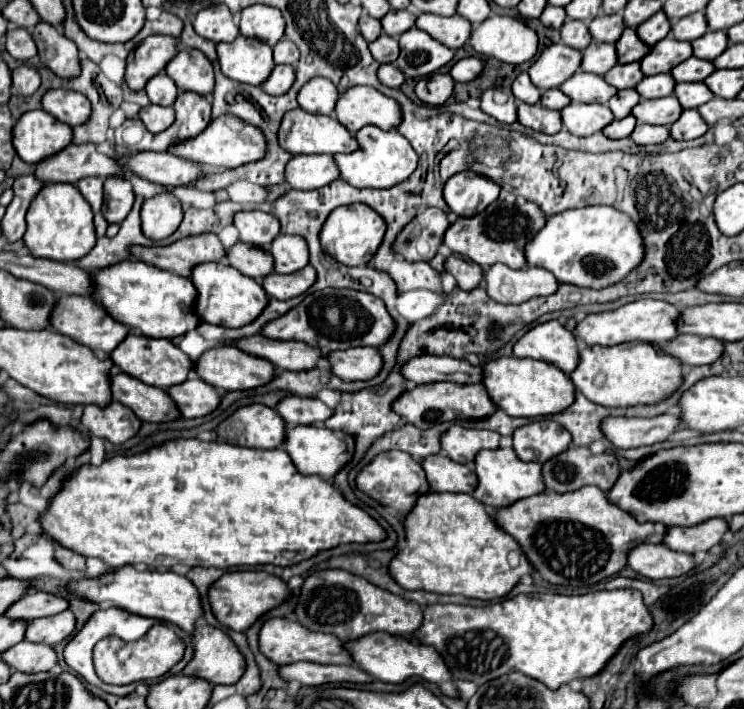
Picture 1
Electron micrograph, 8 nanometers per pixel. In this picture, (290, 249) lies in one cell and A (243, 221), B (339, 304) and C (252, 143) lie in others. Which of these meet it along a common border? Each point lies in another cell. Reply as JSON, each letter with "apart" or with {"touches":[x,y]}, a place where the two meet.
{"A":{"touches":[272,240]},"B":"apart","C":"apart"}

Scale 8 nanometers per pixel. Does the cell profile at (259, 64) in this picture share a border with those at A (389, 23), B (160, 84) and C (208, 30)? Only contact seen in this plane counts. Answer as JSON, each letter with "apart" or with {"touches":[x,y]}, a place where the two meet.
{"A":"apart","B":"apart","C":{"touches":[227,41]}}

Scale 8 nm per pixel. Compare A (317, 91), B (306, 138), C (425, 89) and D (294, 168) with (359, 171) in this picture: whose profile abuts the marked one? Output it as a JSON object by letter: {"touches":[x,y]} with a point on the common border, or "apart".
{"A":"apart","B":{"touches":[349,152]},"C":"apart","D":{"touches":[336,167]}}

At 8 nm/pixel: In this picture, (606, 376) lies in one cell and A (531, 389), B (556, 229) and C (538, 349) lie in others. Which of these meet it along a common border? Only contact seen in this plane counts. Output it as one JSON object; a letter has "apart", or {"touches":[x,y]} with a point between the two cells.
{"A":{"touches":[572,383]},"B":"apart","C":{"touches":[577,363]}}

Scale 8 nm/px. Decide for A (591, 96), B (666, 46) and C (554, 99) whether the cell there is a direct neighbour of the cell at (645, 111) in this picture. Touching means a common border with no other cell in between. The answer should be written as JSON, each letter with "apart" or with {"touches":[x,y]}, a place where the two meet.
{"A":"apart","B":"apart","C":"apart"}

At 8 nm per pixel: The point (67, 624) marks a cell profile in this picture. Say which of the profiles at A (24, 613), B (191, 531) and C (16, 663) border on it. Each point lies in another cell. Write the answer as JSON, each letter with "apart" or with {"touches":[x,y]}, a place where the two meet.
{"A":{"touches":[47,616]},"B":"apart","C":{"touches":[38,642]}}

